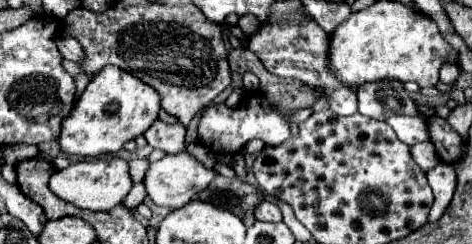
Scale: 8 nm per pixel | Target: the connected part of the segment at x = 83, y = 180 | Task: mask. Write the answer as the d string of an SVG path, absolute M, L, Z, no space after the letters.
M111 156L105 160L81 160L81 162L73 162L63 170L55 170L51 180L49 180L49 188L55 196L59 196L65 202L71 202L83 210L93 210L93 212L103 212L103 210L111 210L117 204L121 204L121 200L129 194L133 182L129 176L129 166L125 160Z

